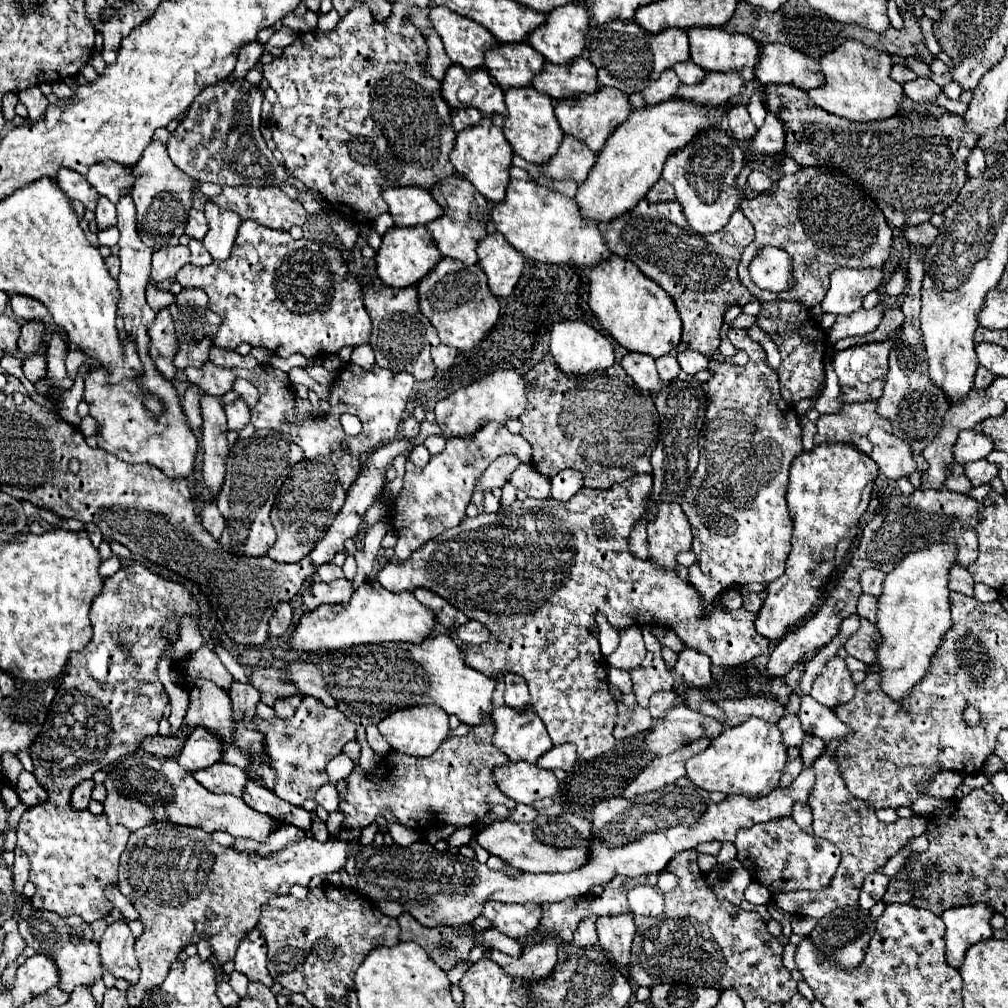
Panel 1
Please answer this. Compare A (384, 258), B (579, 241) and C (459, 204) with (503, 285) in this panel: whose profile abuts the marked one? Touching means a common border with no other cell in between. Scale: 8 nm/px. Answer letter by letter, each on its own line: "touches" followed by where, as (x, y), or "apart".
A: apart
B: touches (511, 244)
C: touches (476, 247)

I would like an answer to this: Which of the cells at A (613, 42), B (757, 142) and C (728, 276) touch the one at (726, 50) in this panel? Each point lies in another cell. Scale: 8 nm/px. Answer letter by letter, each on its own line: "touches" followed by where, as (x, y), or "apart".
A: touches (688, 43)
B: apart
C: apart

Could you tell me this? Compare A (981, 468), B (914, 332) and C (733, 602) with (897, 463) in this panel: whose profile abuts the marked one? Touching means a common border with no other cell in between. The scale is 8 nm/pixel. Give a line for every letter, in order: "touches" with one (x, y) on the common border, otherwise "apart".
A: apart
B: touches (903, 441)
C: apart

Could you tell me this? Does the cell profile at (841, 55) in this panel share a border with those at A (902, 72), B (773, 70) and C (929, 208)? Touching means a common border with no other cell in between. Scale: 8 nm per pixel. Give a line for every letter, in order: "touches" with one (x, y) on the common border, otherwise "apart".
A: touches (891, 78)
B: touches (821, 73)
C: touches (846, 117)

